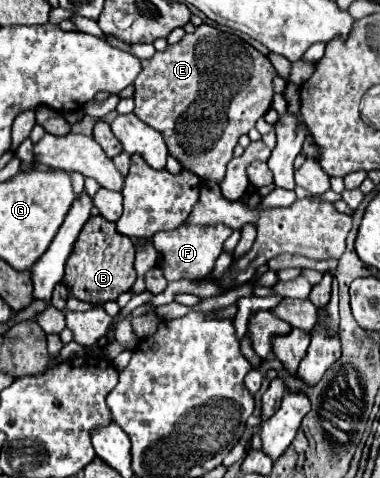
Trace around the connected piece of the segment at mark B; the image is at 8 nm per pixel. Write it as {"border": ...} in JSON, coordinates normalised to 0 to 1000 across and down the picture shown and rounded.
{"border":[[[253,450],[211,483],[195,521],[174,546],[174,575],[163,584],[179,596],[179,609],[216,630],[268,638],[279,630],[305,630],[316,613],[337,609],[358,588],[353,567],[353,508],[342,496],[305,487],[305,467],[274,462],[274,454]]]}

